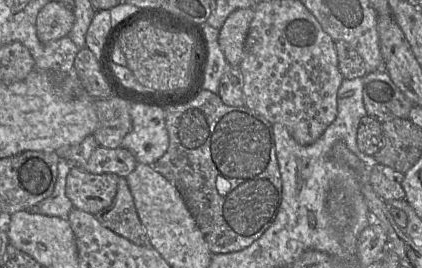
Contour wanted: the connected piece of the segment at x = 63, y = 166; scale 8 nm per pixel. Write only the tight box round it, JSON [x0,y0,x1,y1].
[27,158,74,218]

